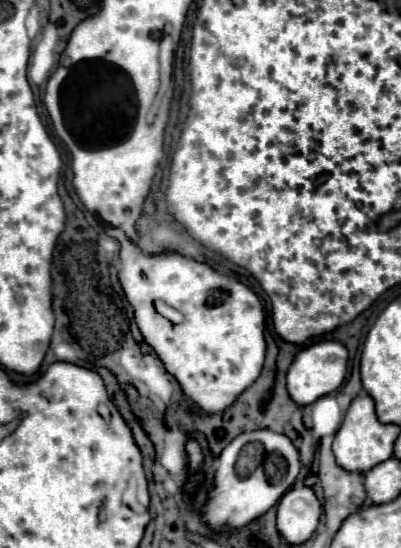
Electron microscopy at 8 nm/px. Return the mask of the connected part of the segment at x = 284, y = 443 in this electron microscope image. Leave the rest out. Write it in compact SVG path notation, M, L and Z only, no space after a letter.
M273 430L241 432L219 456L219 468L213 482L215 490L211 490L203 508L203 520L213 530L245 526L279 502L279 498L293 486L299 468L299 452L285 434Z

